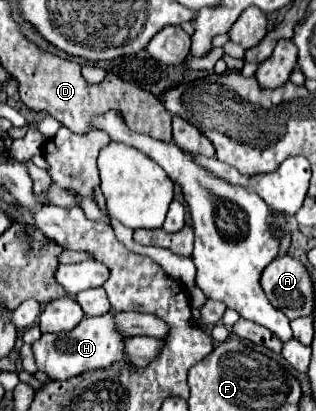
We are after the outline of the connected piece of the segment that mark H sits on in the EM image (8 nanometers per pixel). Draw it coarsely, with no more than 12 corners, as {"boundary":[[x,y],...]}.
{"boundary":[[115,310],[33,344],[53,380],[133,366]]}

